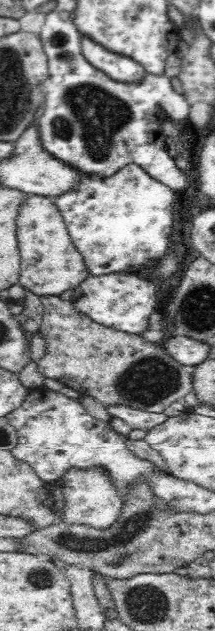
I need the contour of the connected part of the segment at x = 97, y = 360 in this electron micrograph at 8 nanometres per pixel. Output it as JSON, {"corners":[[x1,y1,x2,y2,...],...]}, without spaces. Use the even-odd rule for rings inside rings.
{"corners":[[40,296,40,300,43,317,39,334,46,342,46,354,35,363,45,378,56,379,82,394,93,396,106,406,128,405,130,408,153,413,163,413,169,404,183,400,193,392,192,378,190,378,192,374,186,372,185,366,176,362,170,353,162,352,156,343,150,343,139,335,98,324,74,307,72,300,62,300,58,296]]}

